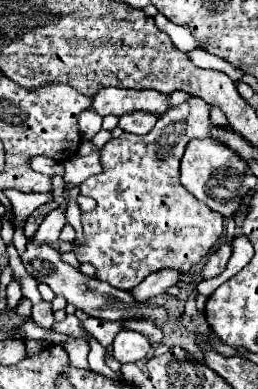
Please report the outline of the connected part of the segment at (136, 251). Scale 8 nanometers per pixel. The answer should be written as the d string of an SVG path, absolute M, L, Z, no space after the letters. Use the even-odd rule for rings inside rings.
M190 98L180 106L166 110L146 136L124 132L120 138L110 140L102 148L100 160L104 170L80 184L80 194L94 198L96 208L82 214L86 244L74 246L74 254L78 256L78 260L90 262L102 282L110 282L110 286L118 286L122 290L132 290L146 276L162 268L188 272L202 258L206 258L214 244L220 240L224 218L218 212L212 212L204 202L196 200L180 184L180 160L186 148L186 140L210 136L210 126L212 122L206 102L202 102L200 98Z

